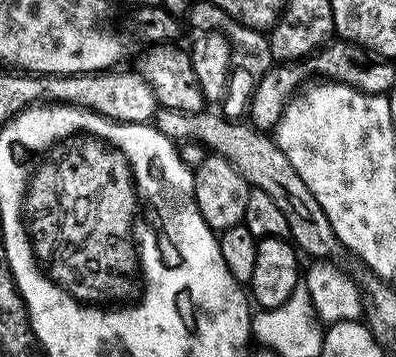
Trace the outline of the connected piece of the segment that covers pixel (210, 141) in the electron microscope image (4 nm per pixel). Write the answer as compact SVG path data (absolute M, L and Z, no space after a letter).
M164 106L158 108L156 126L160 133L164 133L164 137L173 139L175 144L196 141L200 145L204 145L207 152L232 161L232 165L236 165L236 169L248 180L253 190L268 193L268 197L272 197L272 201L276 201L280 213L284 213L284 217L288 221L289 238L303 256L314 255L310 257L315 260L333 260L334 254L340 251L338 238L324 209L320 209L320 201L316 201L316 197L312 197L312 189L308 189L308 185L304 185L300 173L296 173L296 169L292 169L292 161L288 161L288 157L284 157L278 144L267 132L258 130L249 121L228 119L214 109L184 113L180 109L168 109Z

